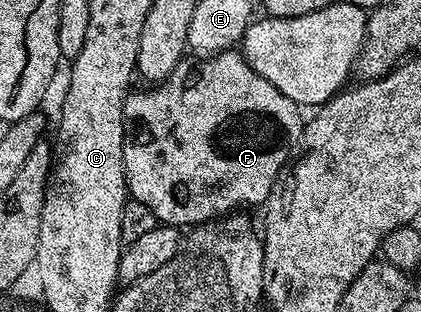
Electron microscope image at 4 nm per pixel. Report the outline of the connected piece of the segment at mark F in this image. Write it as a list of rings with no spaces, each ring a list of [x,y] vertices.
[[[230,50],[221,52],[217,56],[206,56],[196,61],[198,64],[182,62],[177,65],[173,73],[162,80],[160,84],[150,87],[149,92],[130,91],[125,97],[125,145],[123,146],[123,166],[125,167],[125,186],[132,199],[143,202],[155,214],[158,222],[165,226],[172,226],[178,230],[188,229],[190,226],[208,224],[234,210],[245,210],[248,204],[261,204],[273,192],[277,184],[277,175],[286,168],[294,155],[293,147],[300,145],[303,140],[302,109],[287,98],[287,94],[279,94],[267,78],[255,74],[251,66],[245,61],[240,51]]]

